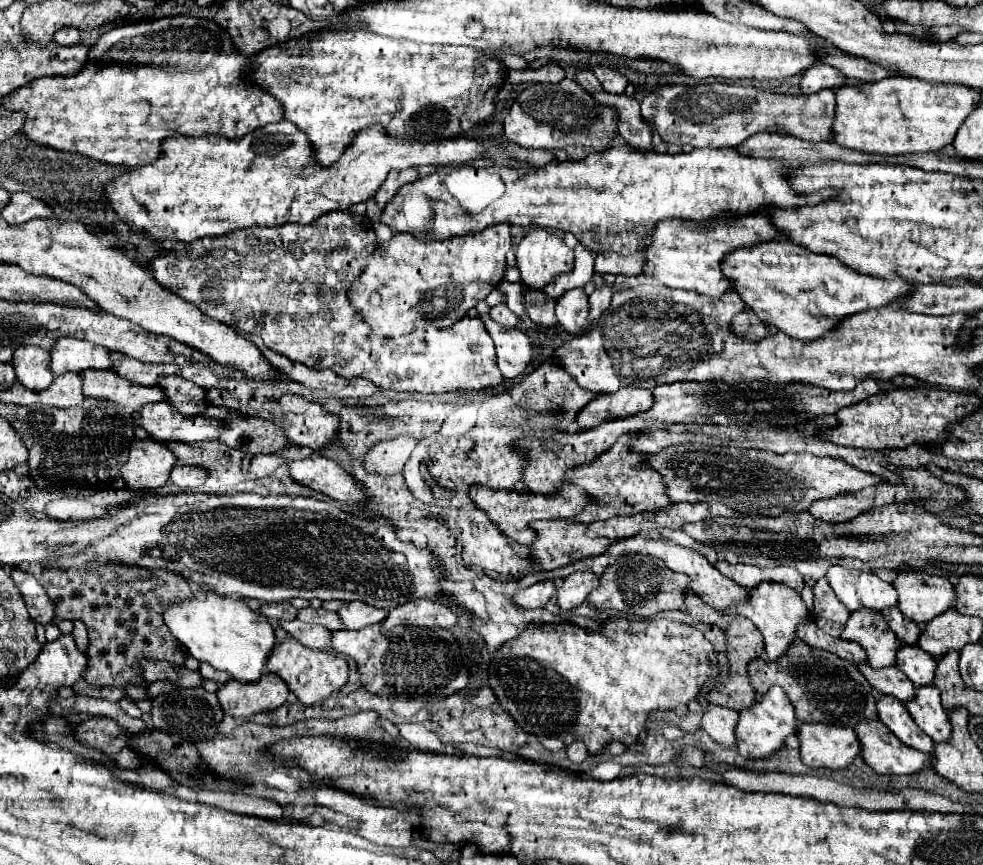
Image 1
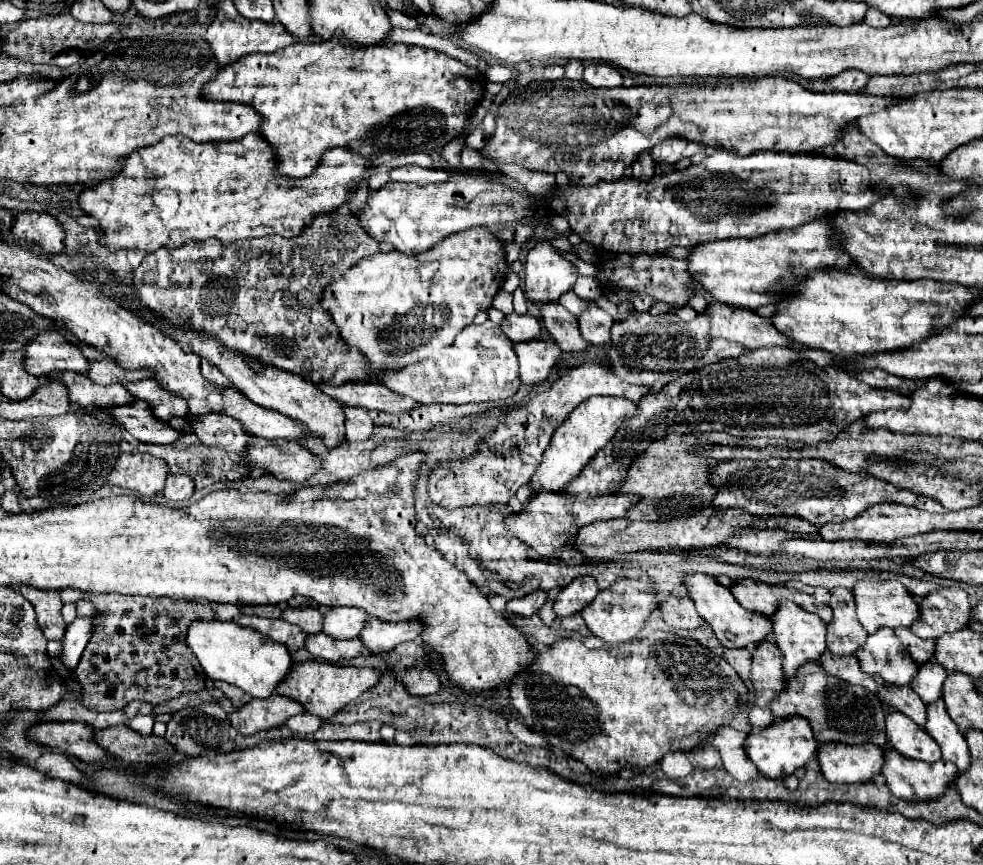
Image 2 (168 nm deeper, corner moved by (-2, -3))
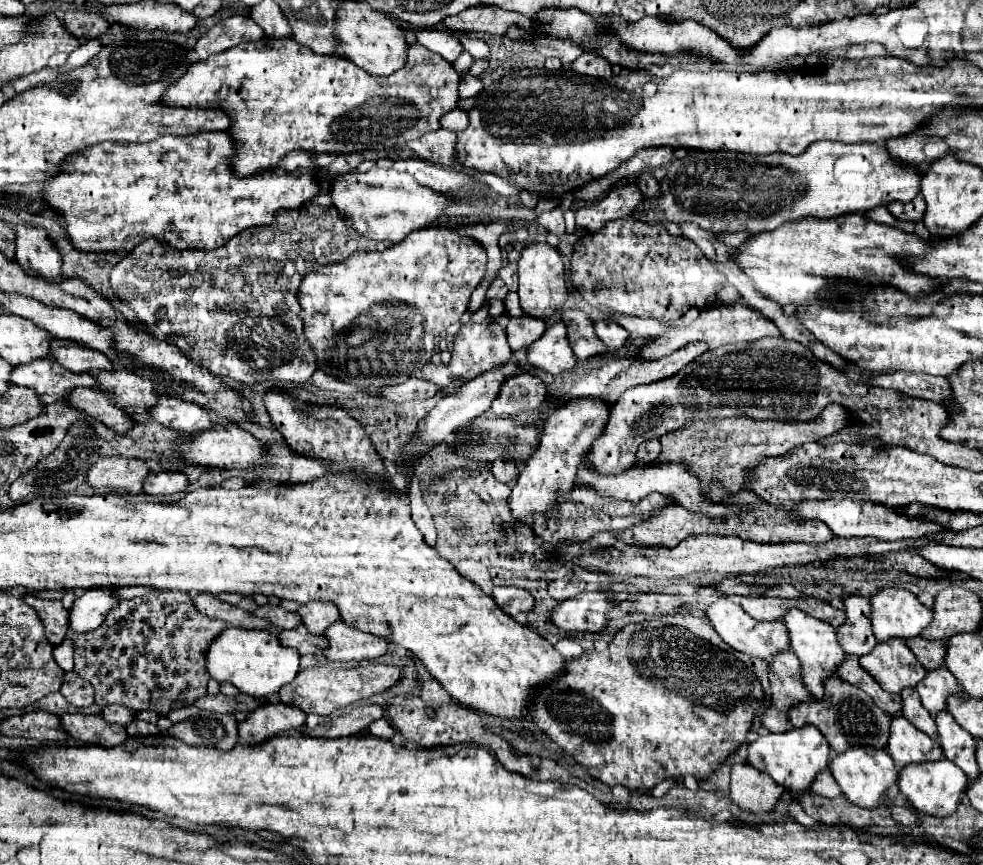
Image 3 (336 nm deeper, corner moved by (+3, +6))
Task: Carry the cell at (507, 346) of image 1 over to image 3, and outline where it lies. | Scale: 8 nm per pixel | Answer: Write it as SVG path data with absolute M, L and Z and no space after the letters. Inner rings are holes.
M562 321L550 325L546 333L528 347L526 363L528 367L548 371L550 375L560 375L576 367L576 359Z

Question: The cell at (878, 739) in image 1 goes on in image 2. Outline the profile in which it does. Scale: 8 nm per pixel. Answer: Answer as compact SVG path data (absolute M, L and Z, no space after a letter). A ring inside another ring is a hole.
M887 750L885 752L885 766L883 766L883 776L887 778L887 786L889 790L901 798L901 800L909 800L909 802L931 802L931 800L939 800L943 796L943 792L951 786L951 782L955 782L955 778L959 776L959 770L955 768L955 764L939 760L935 764L923 764L919 760L907 760L903 756L899 756L895 750Z

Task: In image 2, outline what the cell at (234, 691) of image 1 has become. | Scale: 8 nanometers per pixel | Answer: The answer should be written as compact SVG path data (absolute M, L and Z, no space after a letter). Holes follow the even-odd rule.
M271 696L271 700L251 700L249 704L241 706L237 712L229 716L231 726L243 734L251 736L259 730L269 730L283 726L289 718L305 712L301 704L295 700L287 700L285 696Z

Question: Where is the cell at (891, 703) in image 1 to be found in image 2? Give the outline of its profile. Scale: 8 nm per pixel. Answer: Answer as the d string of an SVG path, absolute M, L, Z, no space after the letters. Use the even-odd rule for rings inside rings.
M901 712L887 714L887 740L905 758L923 760L923 762L941 760L937 742Z

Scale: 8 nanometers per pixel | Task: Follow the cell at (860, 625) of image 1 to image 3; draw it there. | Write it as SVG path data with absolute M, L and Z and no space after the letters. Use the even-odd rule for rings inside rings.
M902 639L876 643L870 653L860 657L860 665L874 675L888 693L900 693L904 687L916 687L926 675L926 669Z

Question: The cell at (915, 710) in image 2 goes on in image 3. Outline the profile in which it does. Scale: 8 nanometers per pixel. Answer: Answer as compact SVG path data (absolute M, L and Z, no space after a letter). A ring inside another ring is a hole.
M904 689L902 693L902 715L914 725L918 727L920 731L924 731L926 735L930 735L932 739L938 737L936 733L936 723L932 719L932 715L926 715L926 709L922 707L920 699L918 699L918 693L914 689ZM908 691L908 695L906 695Z

